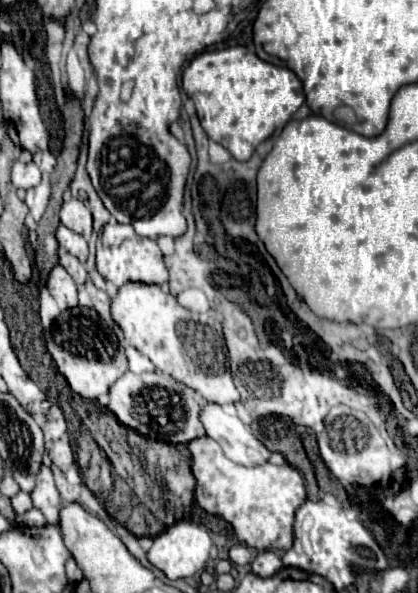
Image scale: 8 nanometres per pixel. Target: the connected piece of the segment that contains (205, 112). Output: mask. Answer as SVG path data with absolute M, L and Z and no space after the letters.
M239 45L197 54L189 62L189 66L183 70L183 90L195 102L197 116L207 136L215 140L217 144L225 146L235 160L249 160L255 148L263 140L267 140L277 128L283 128L291 120L291 116L297 112L297 108L305 102L301 100L305 98L303 84L293 70L263 62L261 58L257 58L255 52Z

